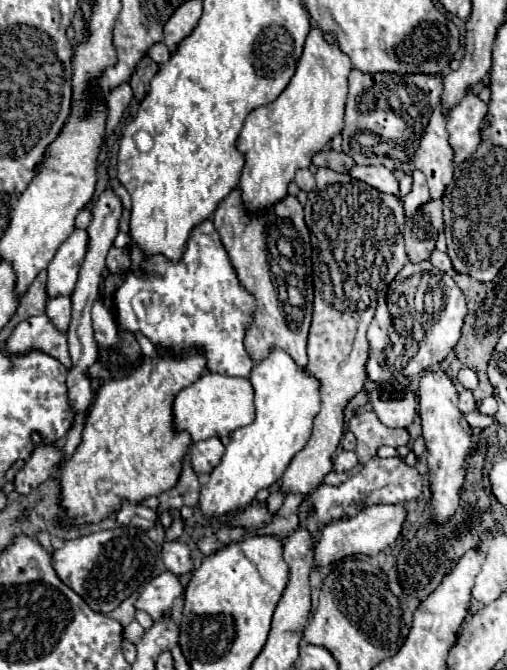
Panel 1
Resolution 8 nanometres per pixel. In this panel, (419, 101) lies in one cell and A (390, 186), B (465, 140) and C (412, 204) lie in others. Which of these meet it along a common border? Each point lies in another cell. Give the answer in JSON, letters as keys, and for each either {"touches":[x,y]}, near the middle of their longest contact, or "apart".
{"A":{"touches":[377,164]},"B":{"touches":[449,143]},"C":{"touches":[425,178]}}

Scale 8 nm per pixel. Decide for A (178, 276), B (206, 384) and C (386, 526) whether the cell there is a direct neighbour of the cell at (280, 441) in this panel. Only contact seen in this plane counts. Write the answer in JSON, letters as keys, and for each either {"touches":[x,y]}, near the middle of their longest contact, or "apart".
{"A":{"touches":[250,370]},"B":{"touches":[253,406]},"C":"apart"}

